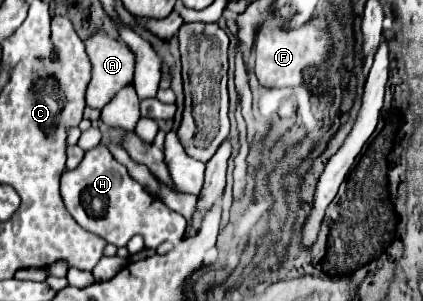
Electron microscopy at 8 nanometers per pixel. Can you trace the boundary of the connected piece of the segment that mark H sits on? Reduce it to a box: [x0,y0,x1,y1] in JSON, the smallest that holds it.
[60,144,184,248]

